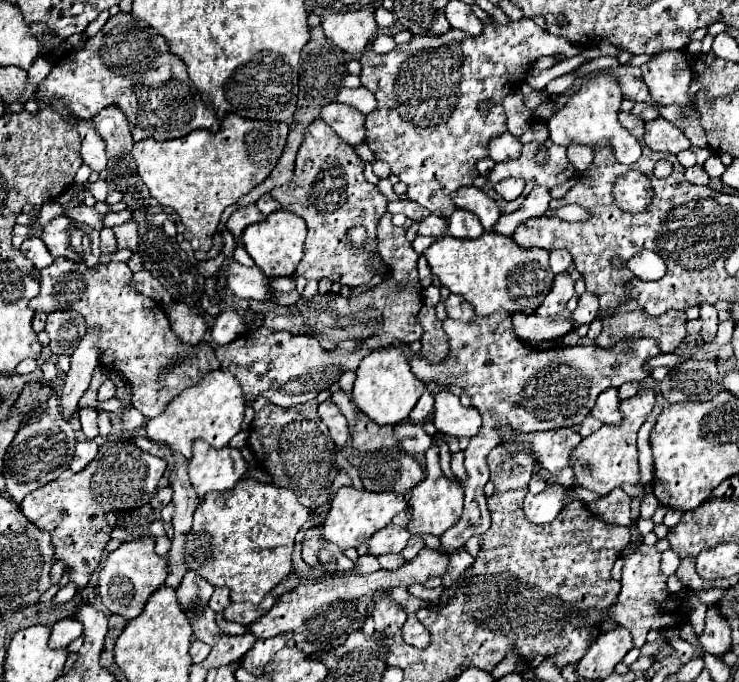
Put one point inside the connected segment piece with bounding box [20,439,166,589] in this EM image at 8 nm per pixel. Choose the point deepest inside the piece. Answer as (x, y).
(73, 507)

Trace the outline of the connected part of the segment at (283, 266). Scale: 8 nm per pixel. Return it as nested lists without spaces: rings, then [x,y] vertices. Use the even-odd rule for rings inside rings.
[[[274,211],[268,219],[260,223],[252,223],[244,229],[242,233],[242,243],[250,257],[254,259],[256,267],[266,275],[266,277],[290,277],[296,269],[296,265],[302,259],[302,249],[304,249],[304,239],[306,239],[306,225],[304,219],[288,213],[288,211]]]

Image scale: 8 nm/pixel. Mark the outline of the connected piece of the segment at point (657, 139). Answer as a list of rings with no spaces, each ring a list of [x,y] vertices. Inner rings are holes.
[[[662,117],[646,123],[644,141],[652,151],[678,153],[678,151],[684,151],[690,147],[690,141],[686,139],[686,135]]]

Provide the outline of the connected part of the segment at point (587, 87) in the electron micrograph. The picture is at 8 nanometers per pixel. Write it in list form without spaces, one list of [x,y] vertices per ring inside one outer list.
[[[608,71],[598,73],[588,83],[584,83],[574,95],[570,95],[568,103],[548,119],[546,125],[550,131],[550,139],[564,147],[568,147],[572,143],[582,143],[582,145],[590,145],[590,147],[612,145],[614,155],[620,163],[636,163],[642,153],[640,143],[618,121],[620,101],[622,101],[622,91],[618,87],[616,77]]]

